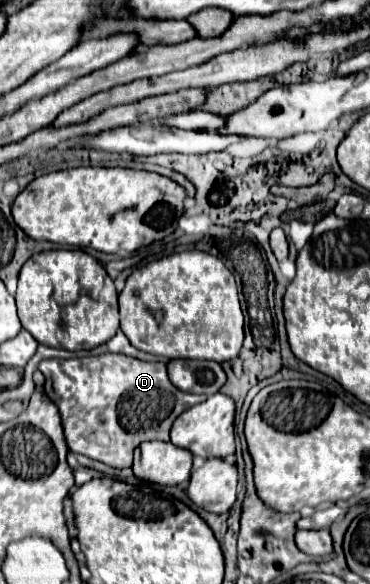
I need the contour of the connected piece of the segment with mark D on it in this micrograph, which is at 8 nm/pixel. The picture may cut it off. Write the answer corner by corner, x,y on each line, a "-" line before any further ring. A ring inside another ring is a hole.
104,353
98,357
44,359
40,361
38,369
46,377
44,389
52,401
54,401
54,391
56,391
56,407
62,417
62,427
64,427
64,435
66,435
70,451
98,459
110,467
130,467
134,449
142,441
152,441
152,439
170,441
170,427
174,419
188,407
204,401
204,395
178,391
170,383
166,375
166,363
162,361
140,361
140,359
126,357
126,355

